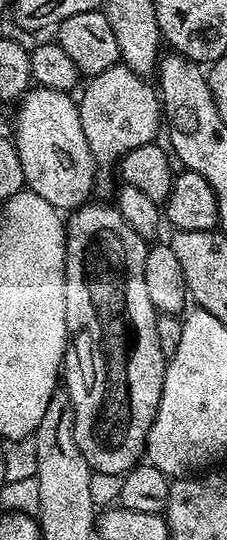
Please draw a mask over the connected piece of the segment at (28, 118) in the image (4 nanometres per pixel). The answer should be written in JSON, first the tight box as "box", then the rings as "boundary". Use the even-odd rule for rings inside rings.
{"box":[16,88,98,209],"boundary":[[[29,88],[16,109],[16,150],[22,159],[24,184],[31,192],[42,195],[55,209],[79,209],[89,200],[98,166],[92,158],[86,131],[82,131],[80,107],[71,96],[53,89]]]}

